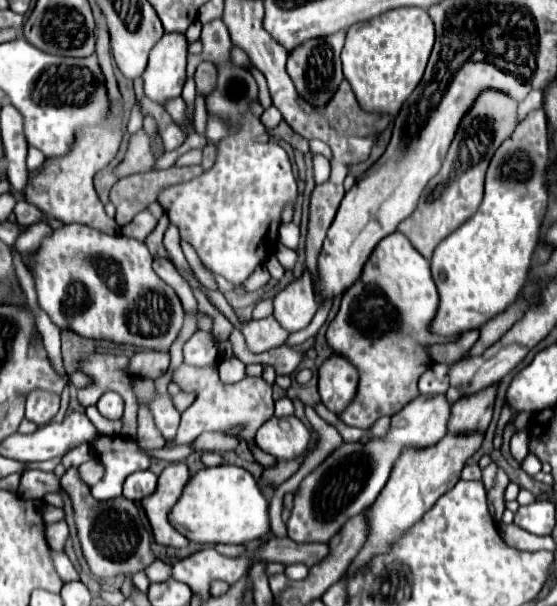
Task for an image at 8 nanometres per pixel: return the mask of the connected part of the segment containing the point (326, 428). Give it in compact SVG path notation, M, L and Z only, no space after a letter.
M305 406L305 414L307 414L307 418L309 418L309 422L311 422L311 426L317 430L317 434L319 434L319 438L317 438L317 444L315 444L315 448L309 452L309 456L305 458L305 462L301 464L301 468L285 482L285 484L281 484L277 490L275 490L275 494L273 496L277 496L279 500L283 500L283 496L285 496L285 492L291 492L291 490L295 490L297 488L297 484L301 484L301 480L323 460L323 456L325 454L329 454L333 448L337 448L337 444L341 444L343 442L343 438L341 438L341 434L337 432L337 428L335 426L331 426L329 422L325 422L317 412L315 412L315 408L313 406Z

